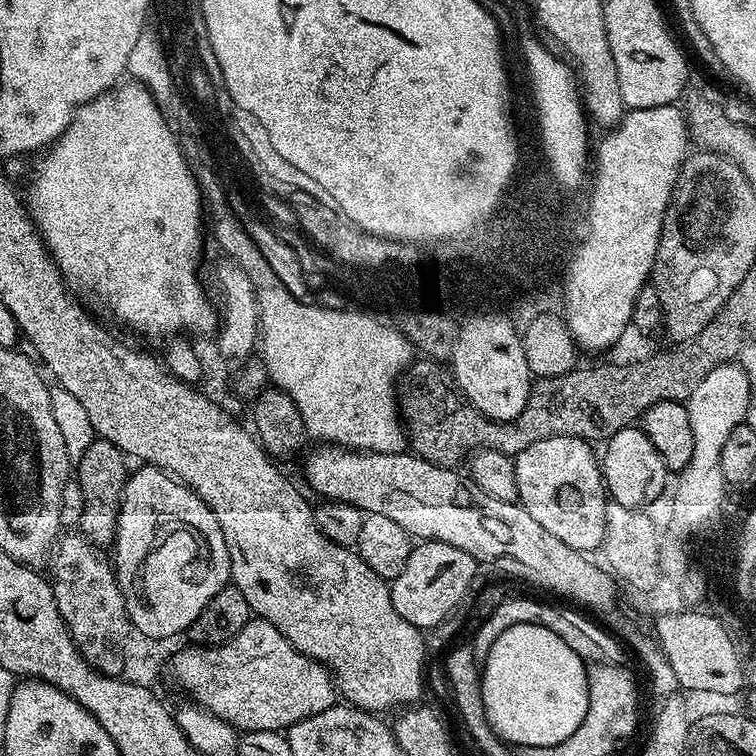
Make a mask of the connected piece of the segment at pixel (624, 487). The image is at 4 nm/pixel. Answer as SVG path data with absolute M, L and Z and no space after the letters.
M633 426L618 430L603 445L602 471L604 473L604 487L607 495L615 503L635 508L647 509L664 492L664 483L670 477L670 470L665 466L664 459L658 454L654 442L645 434L643 427Z

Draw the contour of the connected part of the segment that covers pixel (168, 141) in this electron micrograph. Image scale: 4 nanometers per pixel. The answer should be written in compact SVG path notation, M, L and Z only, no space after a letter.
M139 82L124 83L117 83L115 88L76 109L66 131L39 157L40 165L37 166L36 173L32 176L32 185L28 188L26 212L43 240L44 247L48 249L49 256L56 263L56 269L77 297L89 296L90 299L97 300L102 307L112 311L114 319L121 320L122 323L129 324L134 331L145 332L148 336L167 337L169 334L183 333L180 332L183 328L188 332L215 333L218 328L218 312L213 301L212 304L208 301L208 296L200 285L200 247L204 244L203 238L200 237L200 231L204 228L203 222L200 221L200 184L193 169L190 166L188 169L190 164L183 147L178 142L176 145L177 133L168 128L148 89Z

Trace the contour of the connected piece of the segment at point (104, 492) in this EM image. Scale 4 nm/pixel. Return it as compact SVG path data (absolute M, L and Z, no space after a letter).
M93 439L93 444L88 444L84 448L84 453L80 456L80 461L74 464L74 480L79 484L82 490L82 514L78 525L78 532L83 535L90 543L97 546L111 545L116 538L116 523L118 522L118 514L120 513L120 496L124 492L124 487L130 475L129 461L124 455L124 451L114 442Z

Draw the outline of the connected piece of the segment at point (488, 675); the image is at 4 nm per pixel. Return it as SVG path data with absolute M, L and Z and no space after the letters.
M519 624L518 626L510 626L510 630L506 630L506 634L500 635L494 642L490 654L482 661L480 689L482 690L482 702L485 704L485 717L494 732L509 746L520 744L519 747L521 749L526 749L530 746L538 746L539 748L542 746L554 746L558 742L570 738L570 734L574 734L574 730L578 730L578 726L582 726L582 718L586 718L586 710L588 709L588 670L585 661L581 660L578 654L574 654L574 650L564 640L561 633L550 630L546 626Z

